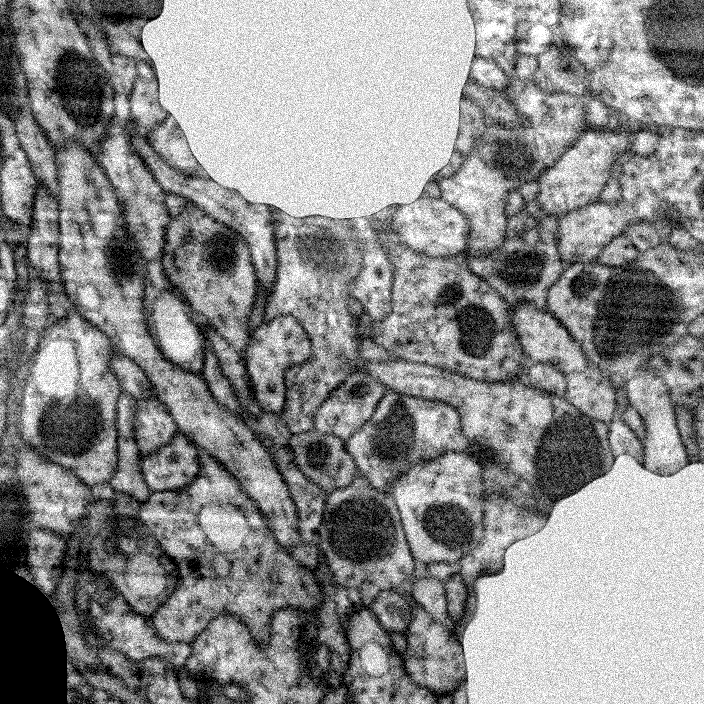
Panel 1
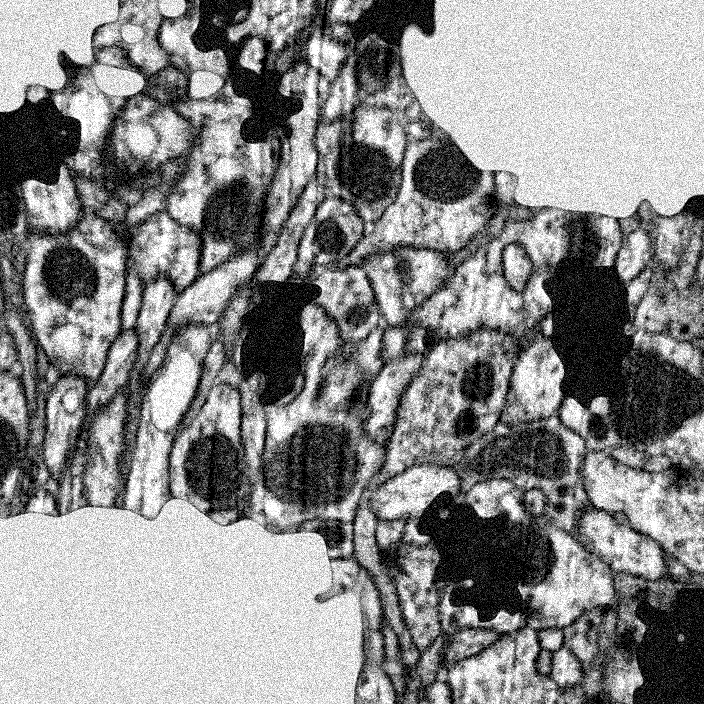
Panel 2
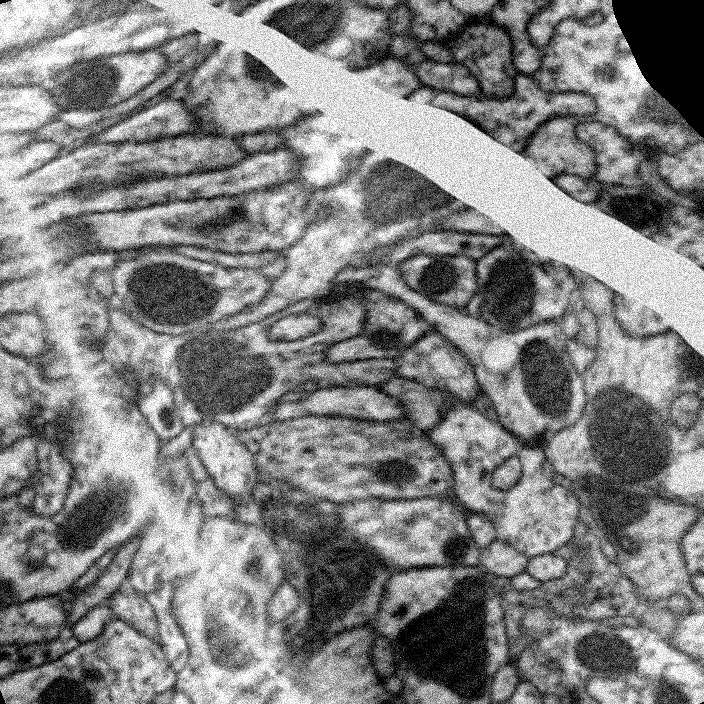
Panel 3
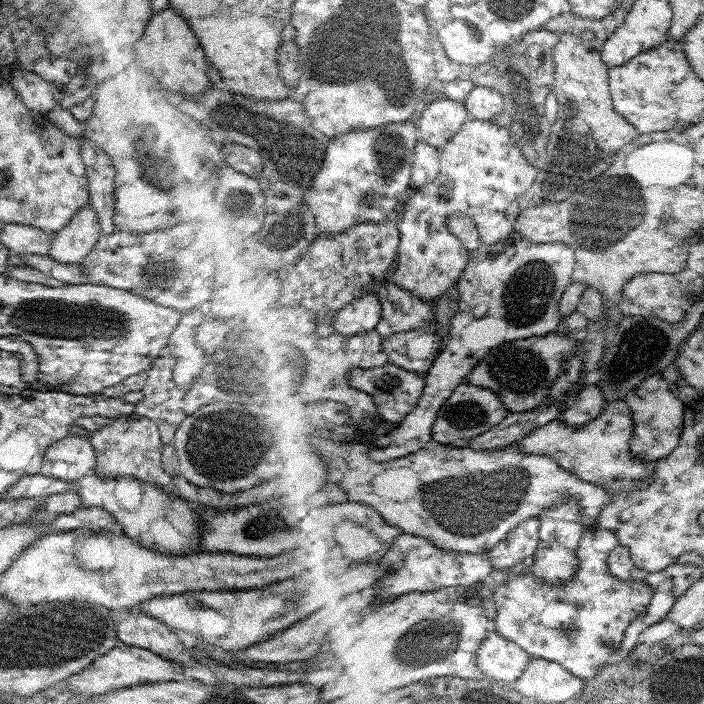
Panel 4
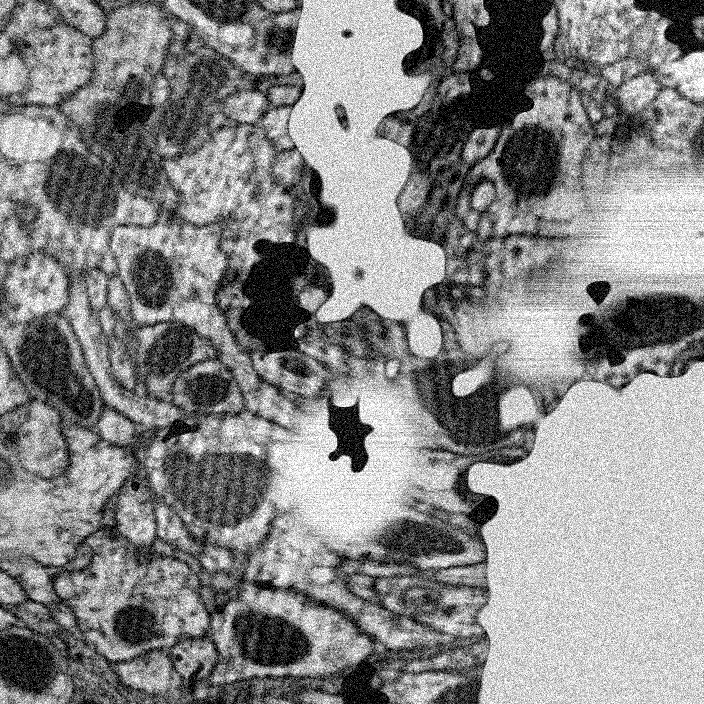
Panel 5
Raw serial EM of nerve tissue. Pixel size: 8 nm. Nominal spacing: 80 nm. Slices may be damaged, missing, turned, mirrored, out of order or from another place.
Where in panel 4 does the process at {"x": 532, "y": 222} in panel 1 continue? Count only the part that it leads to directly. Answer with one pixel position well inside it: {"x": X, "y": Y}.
{"x": 277, "y": 130}

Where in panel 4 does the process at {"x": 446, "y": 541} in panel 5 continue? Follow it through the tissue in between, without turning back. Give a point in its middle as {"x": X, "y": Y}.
{"x": 349, "y": 535}

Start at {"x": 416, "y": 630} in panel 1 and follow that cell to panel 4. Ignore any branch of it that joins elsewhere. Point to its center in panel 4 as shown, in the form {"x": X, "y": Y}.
{"x": 665, "y": 297}

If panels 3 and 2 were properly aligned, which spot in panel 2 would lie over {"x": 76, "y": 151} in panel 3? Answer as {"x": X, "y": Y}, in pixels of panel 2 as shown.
{"x": 59, "y": 476}

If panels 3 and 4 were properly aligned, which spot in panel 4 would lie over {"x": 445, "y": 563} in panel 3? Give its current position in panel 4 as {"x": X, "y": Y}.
{"x": 380, "y": 135}

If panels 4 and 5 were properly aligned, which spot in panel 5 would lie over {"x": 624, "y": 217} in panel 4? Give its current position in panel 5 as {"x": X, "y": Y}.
{"x": 62, "y": 195}

